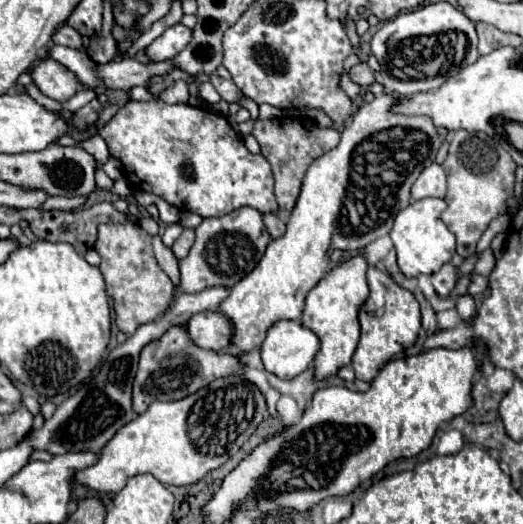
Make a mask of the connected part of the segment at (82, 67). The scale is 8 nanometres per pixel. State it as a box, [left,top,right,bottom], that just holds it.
[48,45,102,87]

